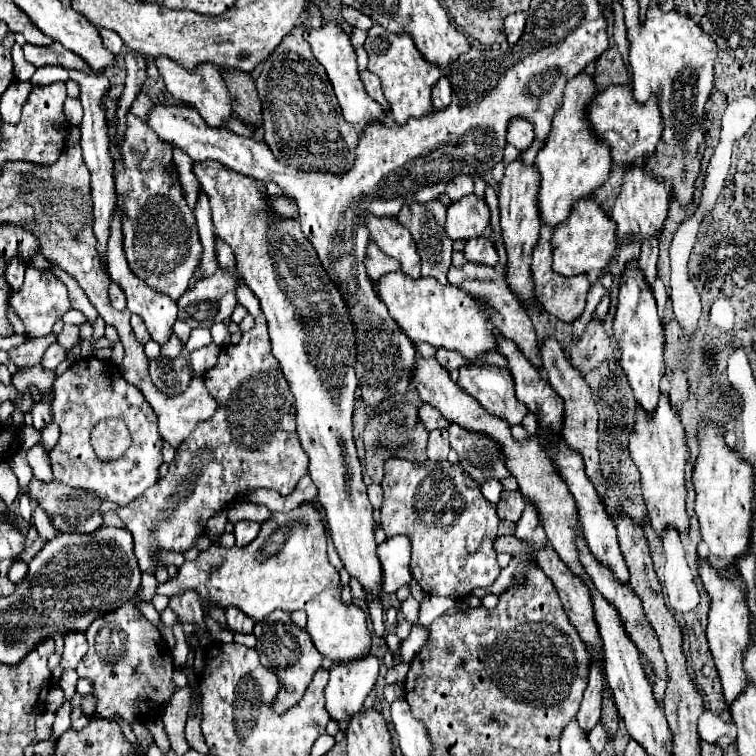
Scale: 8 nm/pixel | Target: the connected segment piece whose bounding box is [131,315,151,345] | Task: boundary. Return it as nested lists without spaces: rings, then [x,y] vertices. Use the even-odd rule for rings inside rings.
[[[131,315],[131,327],[133,327],[133,333],[135,333],[137,341],[141,341],[141,345],[145,345],[151,339],[149,333],[147,333],[147,329],[145,329],[145,323],[141,321],[141,317]]]

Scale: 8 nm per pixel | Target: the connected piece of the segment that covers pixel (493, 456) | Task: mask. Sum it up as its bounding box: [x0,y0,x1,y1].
[449,425,509,481]

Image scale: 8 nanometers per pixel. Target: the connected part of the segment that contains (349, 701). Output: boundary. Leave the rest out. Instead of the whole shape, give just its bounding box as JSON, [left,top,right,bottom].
[325,655,379,731]

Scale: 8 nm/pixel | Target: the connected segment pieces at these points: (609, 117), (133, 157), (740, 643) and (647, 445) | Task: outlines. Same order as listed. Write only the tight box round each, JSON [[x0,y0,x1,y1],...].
[[587,85,661,165],[103,95,203,301],[699,561,749,707],[629,397,689,537]]

